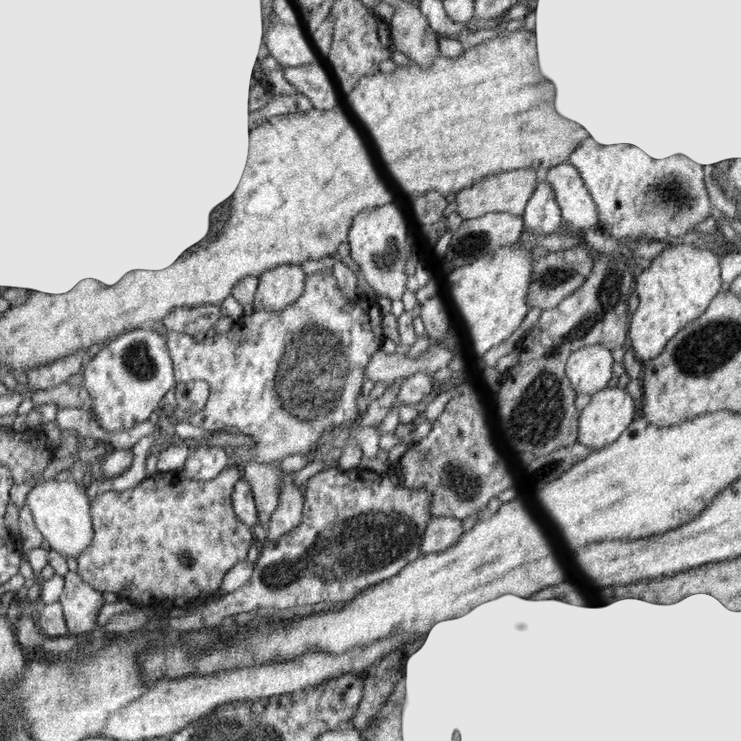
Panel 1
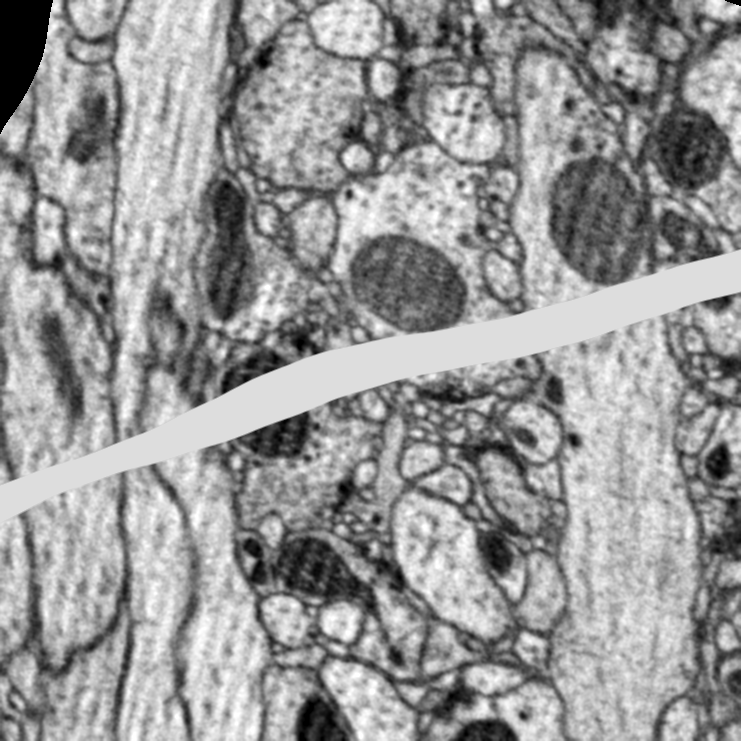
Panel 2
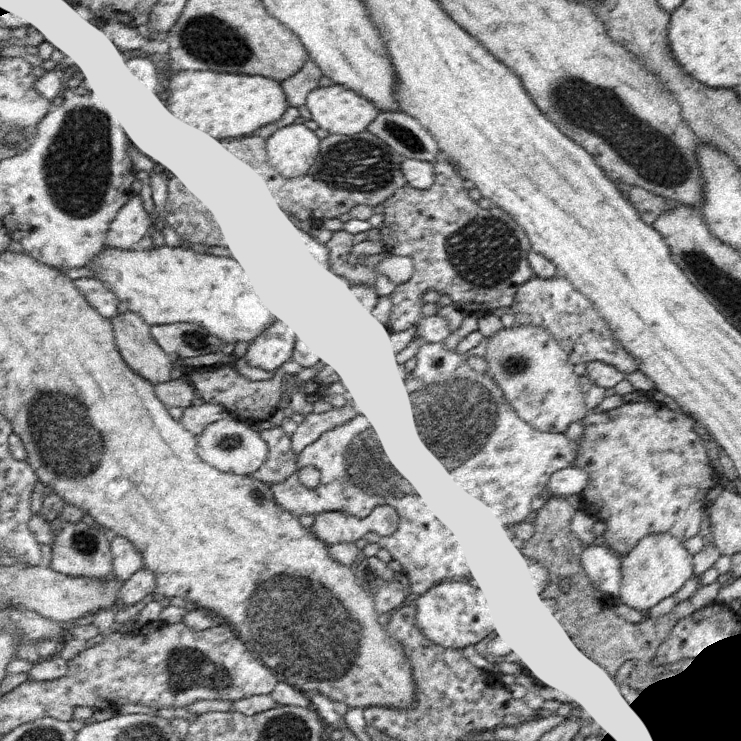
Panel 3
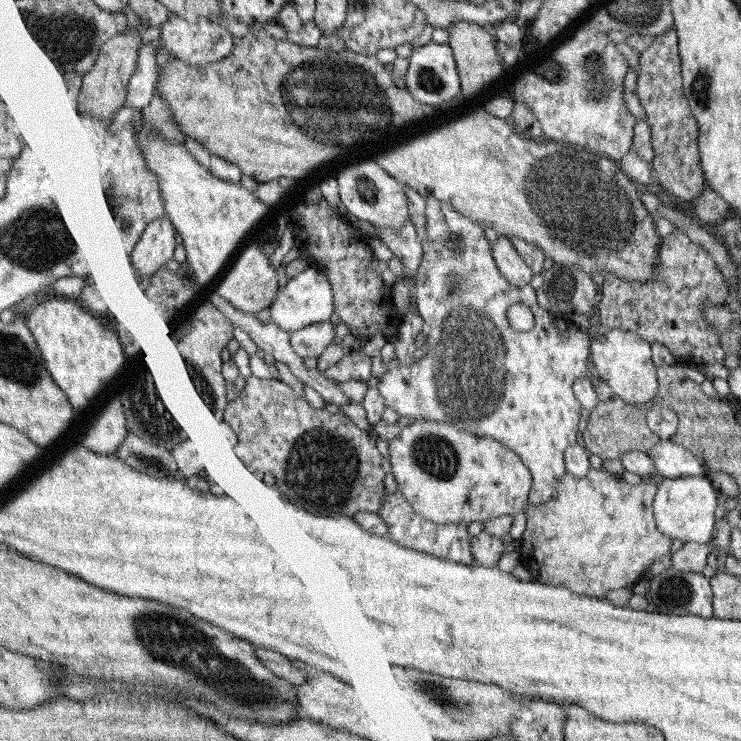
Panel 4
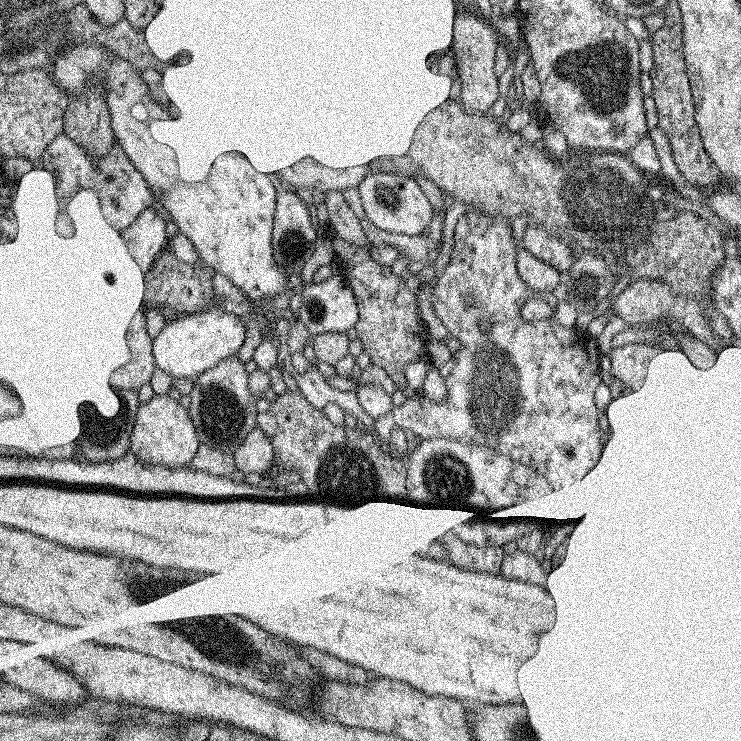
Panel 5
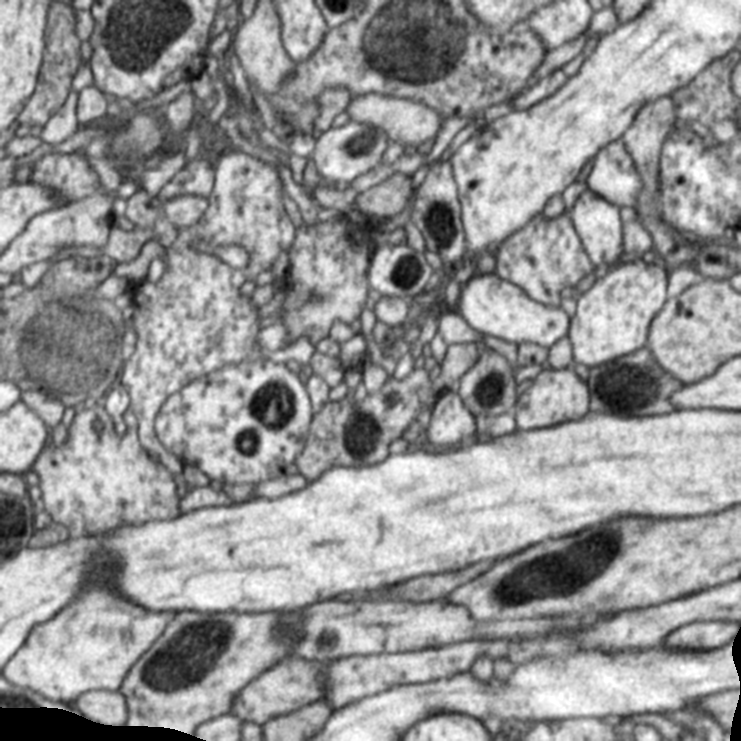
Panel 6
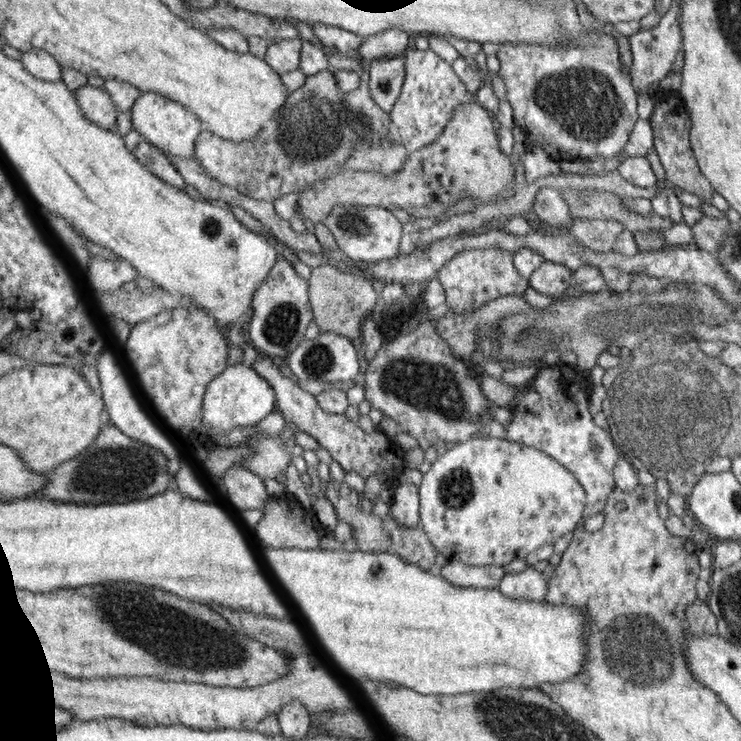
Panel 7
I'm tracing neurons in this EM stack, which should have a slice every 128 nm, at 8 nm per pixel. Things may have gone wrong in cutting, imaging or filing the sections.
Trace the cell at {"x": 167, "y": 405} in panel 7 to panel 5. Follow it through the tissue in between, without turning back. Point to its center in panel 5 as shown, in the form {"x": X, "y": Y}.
{"x": 188, "y": 289}

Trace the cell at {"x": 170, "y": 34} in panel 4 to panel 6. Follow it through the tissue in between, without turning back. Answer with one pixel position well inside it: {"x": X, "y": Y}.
{"x": 564, "y": 20}

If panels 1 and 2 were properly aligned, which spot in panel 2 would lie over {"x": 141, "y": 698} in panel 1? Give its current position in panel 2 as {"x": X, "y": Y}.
{"x": 157, "y": 43}

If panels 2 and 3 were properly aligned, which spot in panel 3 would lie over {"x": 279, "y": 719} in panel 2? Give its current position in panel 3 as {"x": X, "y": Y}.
{"x": 267, "y": 29}

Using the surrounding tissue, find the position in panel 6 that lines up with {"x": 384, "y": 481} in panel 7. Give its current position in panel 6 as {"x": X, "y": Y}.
{"x": 342, "y": 394}

